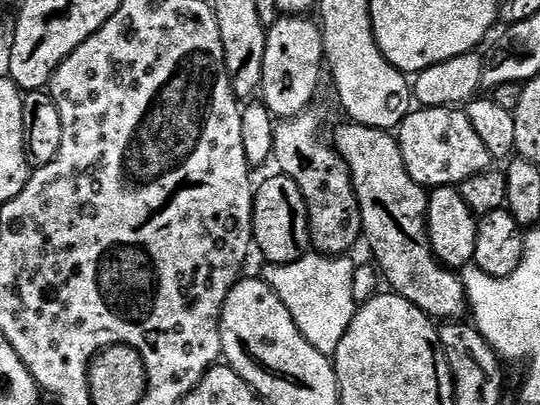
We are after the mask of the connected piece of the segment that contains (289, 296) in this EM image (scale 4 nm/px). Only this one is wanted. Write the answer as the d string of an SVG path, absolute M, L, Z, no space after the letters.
M307 253L291 263L276 263L265 268L266 284L280 301L284 301L308 345L331 357L340 341L344 341L344 333L348 333L348 325L354 320L356 304L352 297L352 277L355 266L355 260L346 255Z

